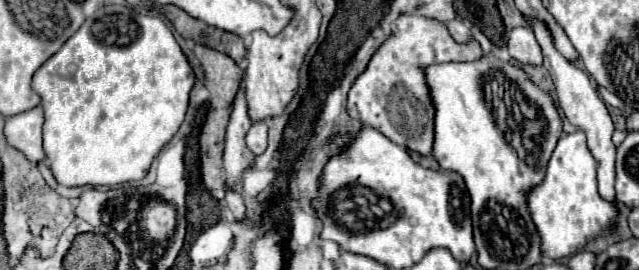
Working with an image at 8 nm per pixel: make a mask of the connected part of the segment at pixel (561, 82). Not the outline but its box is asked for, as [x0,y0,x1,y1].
[527,19,615,203]

